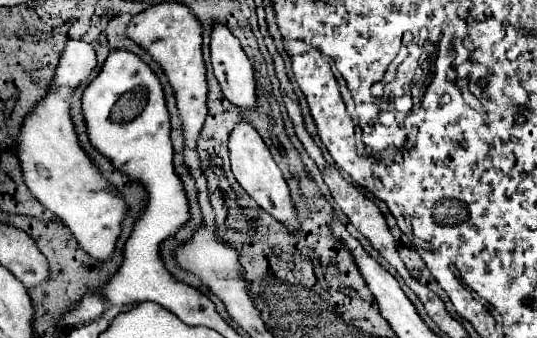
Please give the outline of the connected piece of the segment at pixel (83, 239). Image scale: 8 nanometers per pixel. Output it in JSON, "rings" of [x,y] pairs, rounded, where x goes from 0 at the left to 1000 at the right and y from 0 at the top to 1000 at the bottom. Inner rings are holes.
{"rings":[[[125,121],[110,198],[102,204],[102,251],[95,251],[91,281],[43,364],[32,459],[58,571],[132,678],[158,749],[181,772],[199,772],[210,754],[214,719],[225,695],[236,607],[151,435],[132,358],[128,311],[128,287],[162,234],[177,192],[181,163],[169,133],[158,121]]]}

